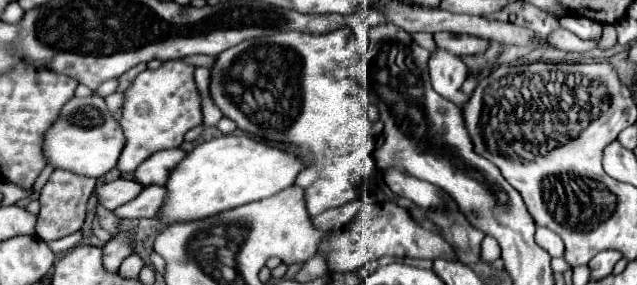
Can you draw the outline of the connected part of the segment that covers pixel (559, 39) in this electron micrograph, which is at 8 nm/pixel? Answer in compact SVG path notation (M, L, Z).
M554 29L546 39L544 43L548 43L548 47L552 49L560 49L560 51L566 51L566 53L588 53L592 49L598 47L600 38L590 41L584 41L576 35L572 35L570 31L566 29Z

